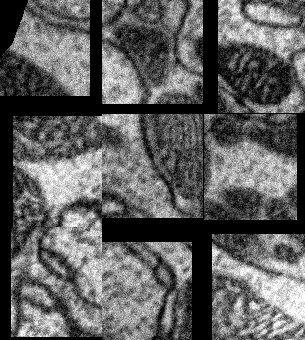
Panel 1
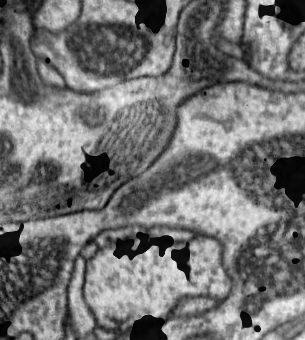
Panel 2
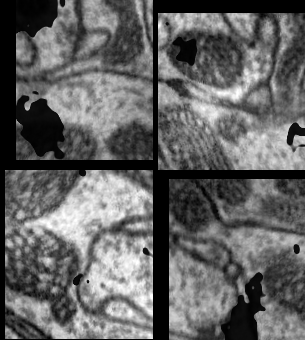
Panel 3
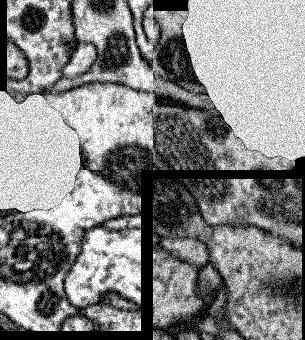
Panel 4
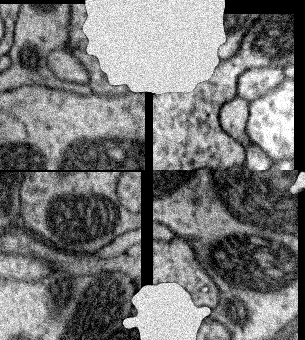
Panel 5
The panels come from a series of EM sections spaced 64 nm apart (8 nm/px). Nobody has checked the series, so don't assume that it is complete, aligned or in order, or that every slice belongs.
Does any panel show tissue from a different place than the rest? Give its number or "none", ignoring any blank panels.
none

